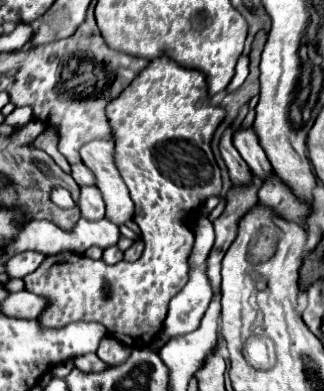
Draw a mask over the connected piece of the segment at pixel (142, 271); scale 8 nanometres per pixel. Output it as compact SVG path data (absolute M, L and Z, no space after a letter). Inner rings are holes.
M168 56L154 58L148 68L144 68L132 84L108 104L110 126L116 136L116 166L120 170L122 180L130 190L130 198L134 202L134 222L140 226L144 252L136 262L120 262L114 266L106 266L102 260L90 260L86 256L74 252L60 252L56 256L46 256L44 262L32 272L26 274L24 290L44 296L50 308L40 314L40 322L48 328L62 328L64 324L76 320L100 322L106 326L110 336L120 340L122 344L136 348L148 346L152 338L162 330L168 302L184 288L188 282L188 254L194 244L192 234L192 214L204 204L208 196L220 196L222 178L220 168L214 160L210 142L224 120L226 110L222 106L210 106L206 76L200 70L190 70L176 64ZM108 282L110 292L102 294L102 284Z

